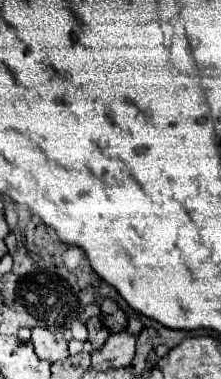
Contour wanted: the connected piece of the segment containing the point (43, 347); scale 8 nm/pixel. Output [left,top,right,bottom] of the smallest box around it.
[32,327,70,361]

